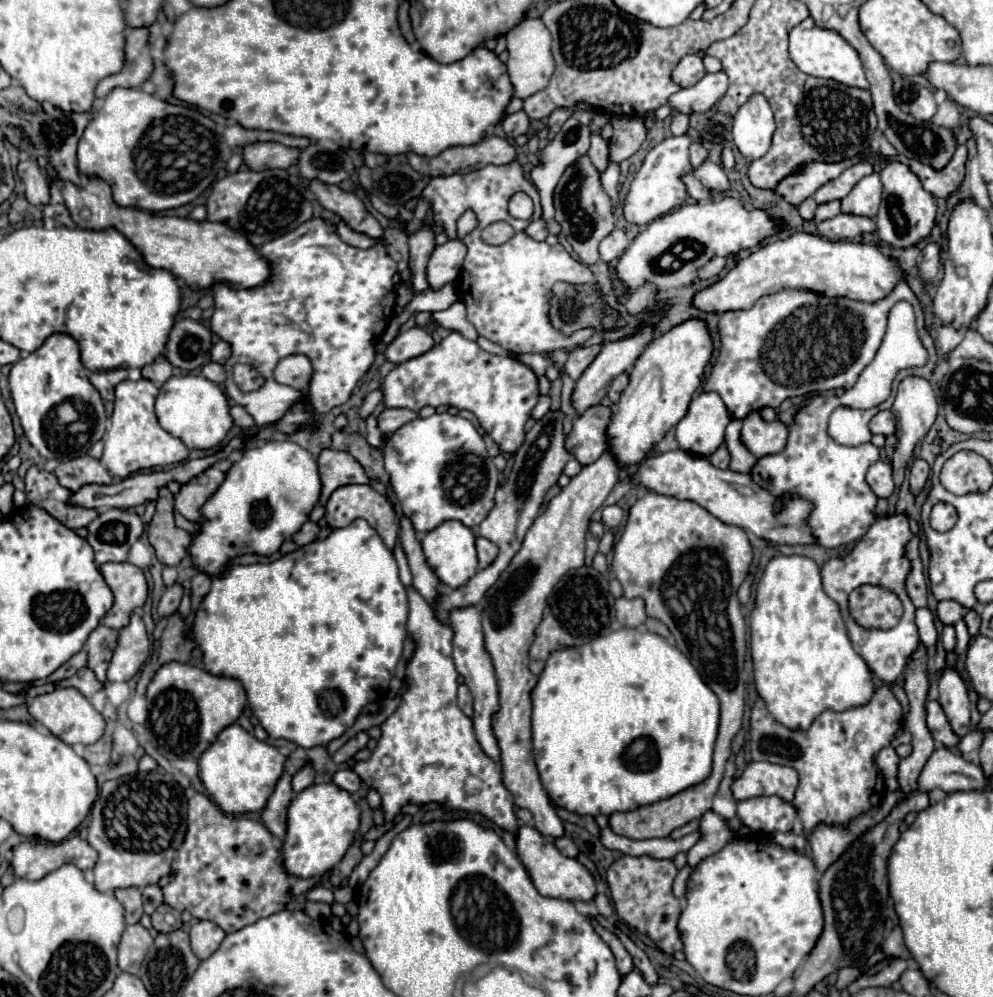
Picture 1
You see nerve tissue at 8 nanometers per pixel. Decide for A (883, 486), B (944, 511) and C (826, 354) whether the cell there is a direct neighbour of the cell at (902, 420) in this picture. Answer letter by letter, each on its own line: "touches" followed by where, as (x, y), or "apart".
A: touches (893, 480)
B: apart
C: touches (901, 380)

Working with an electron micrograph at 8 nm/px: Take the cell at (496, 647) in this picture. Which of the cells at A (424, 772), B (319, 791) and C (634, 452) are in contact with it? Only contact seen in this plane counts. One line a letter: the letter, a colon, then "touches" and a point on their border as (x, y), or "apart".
A: touches (505, 785)
B: apart
C: touches (615, 457)

